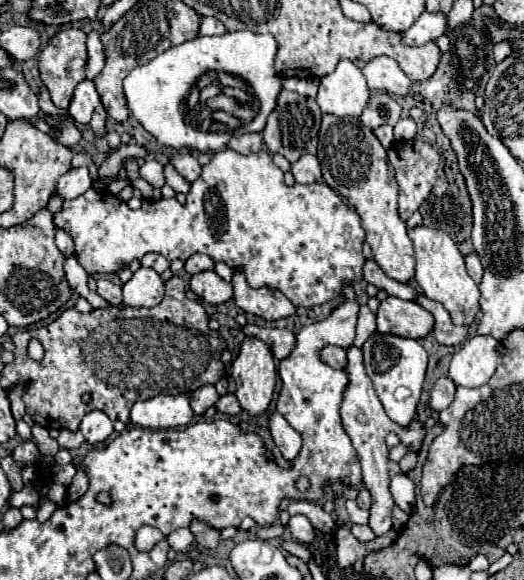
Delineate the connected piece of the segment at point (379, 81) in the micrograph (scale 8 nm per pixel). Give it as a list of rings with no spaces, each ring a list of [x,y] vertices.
[[[389,56],[373,58],[363,68],[363,76],[371,90],[389,92],[391,96],[405,96],[411,86],[411,80],[405,76],[399,64]]]

